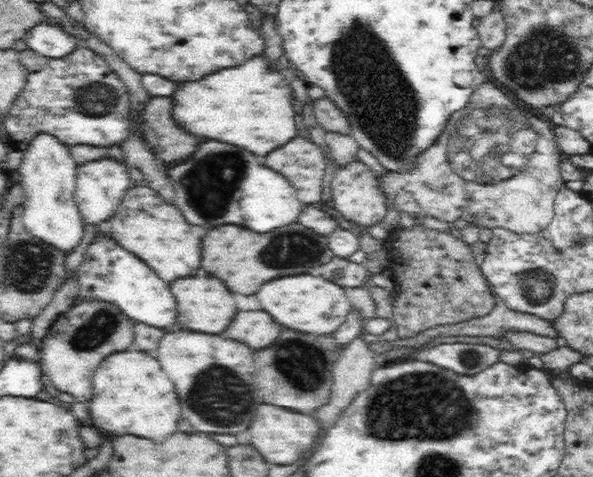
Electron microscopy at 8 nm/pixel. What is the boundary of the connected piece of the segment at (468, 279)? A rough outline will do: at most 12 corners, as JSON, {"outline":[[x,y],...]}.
{"outline":[[413,227],[384,242],[400,340],[491,312],[470,247]]}

